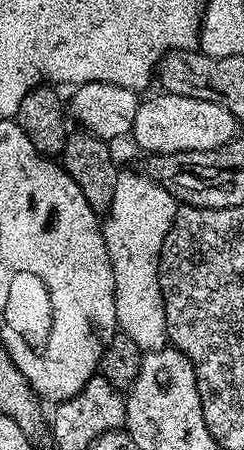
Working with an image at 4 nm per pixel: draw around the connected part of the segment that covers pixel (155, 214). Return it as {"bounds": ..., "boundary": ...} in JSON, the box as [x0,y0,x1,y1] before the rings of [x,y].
{"bounds":[102,179,177,351],"boundary":[[[147,179],[144,182],[140,189],[135,189],[132,193],[116,191],[113,195],[113,203],[102,222],[102,226],[105,247],[109,251],[109,259],[113,267],[118,328],[126,337],[133,339],[133,343],[137,343],[139,349],[154,351],[166,349],[169,345],[165,303],[159,286],[159,256],[161,255],[161,247],[165,243],[165,235],[169,235],[169,227],[175,218],[177,202],[173,195],[162,192],[154,181]]]}

